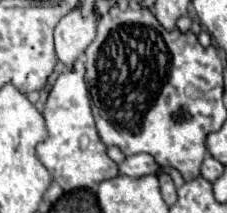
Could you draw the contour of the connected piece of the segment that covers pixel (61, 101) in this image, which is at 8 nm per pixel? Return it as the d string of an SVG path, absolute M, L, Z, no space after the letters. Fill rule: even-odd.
M75 62L73 70L63 72L49 92L43 118L49 138L37 146L37 158L51 172L53 180L65 190L91 190L95 184L119 176L119 166L107 156L107 146L101 142L91 114L91 100L85 84L85 66Z

